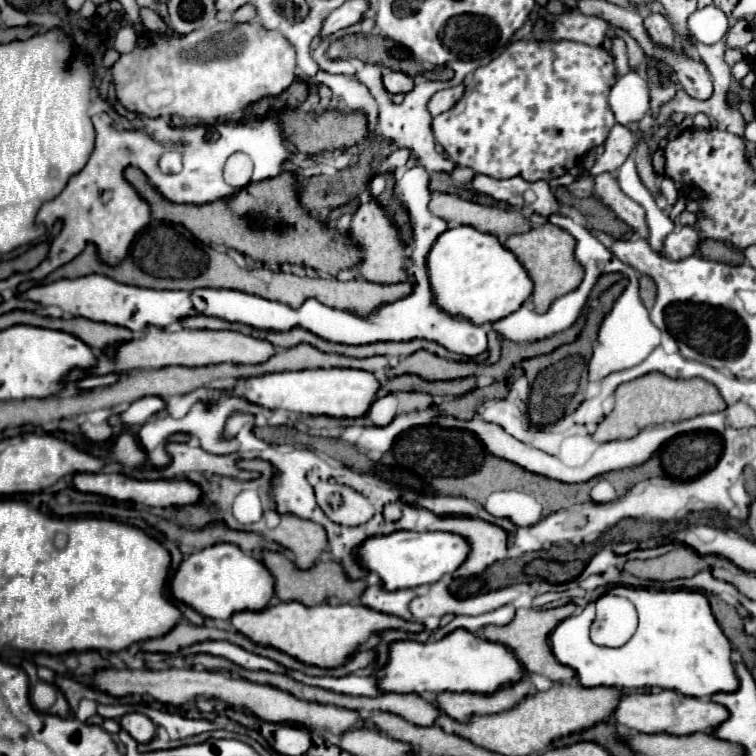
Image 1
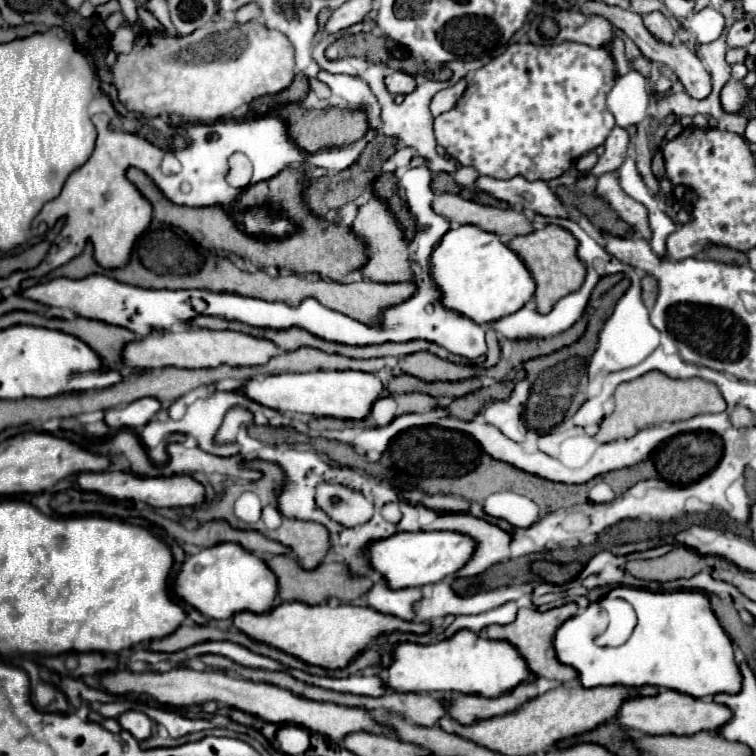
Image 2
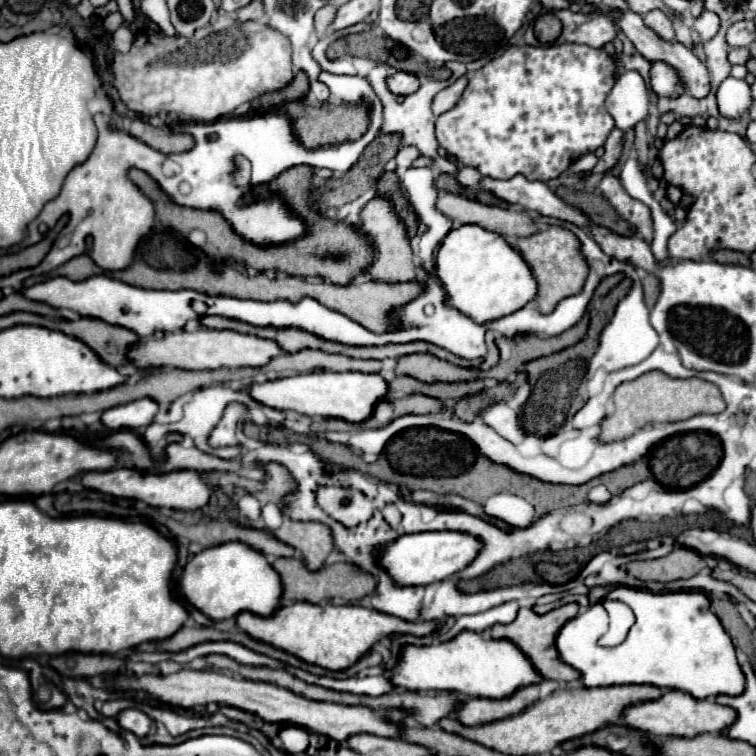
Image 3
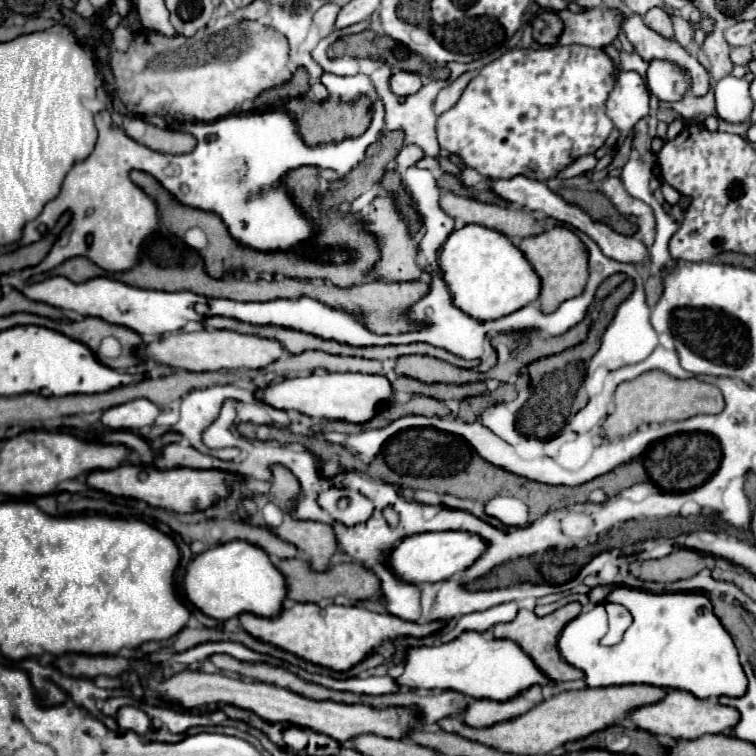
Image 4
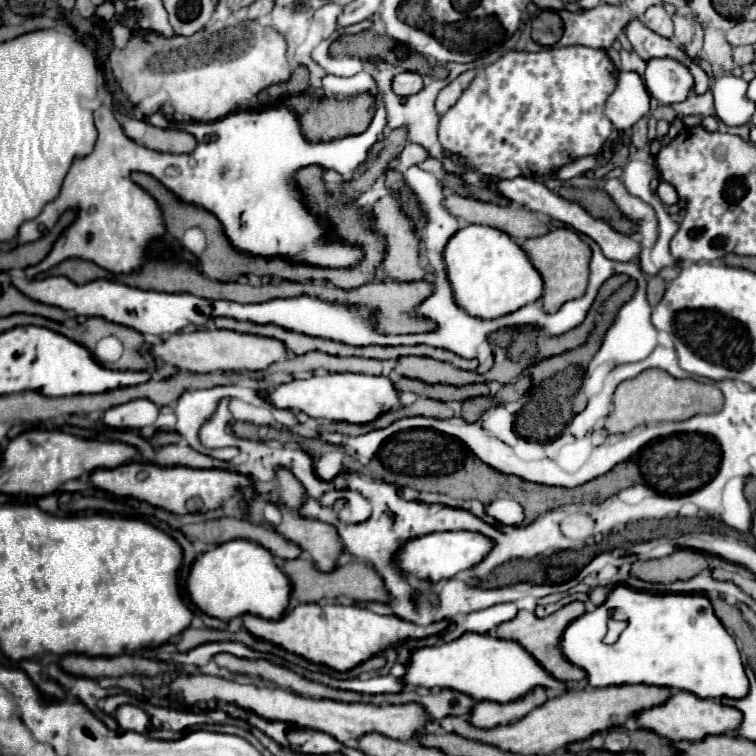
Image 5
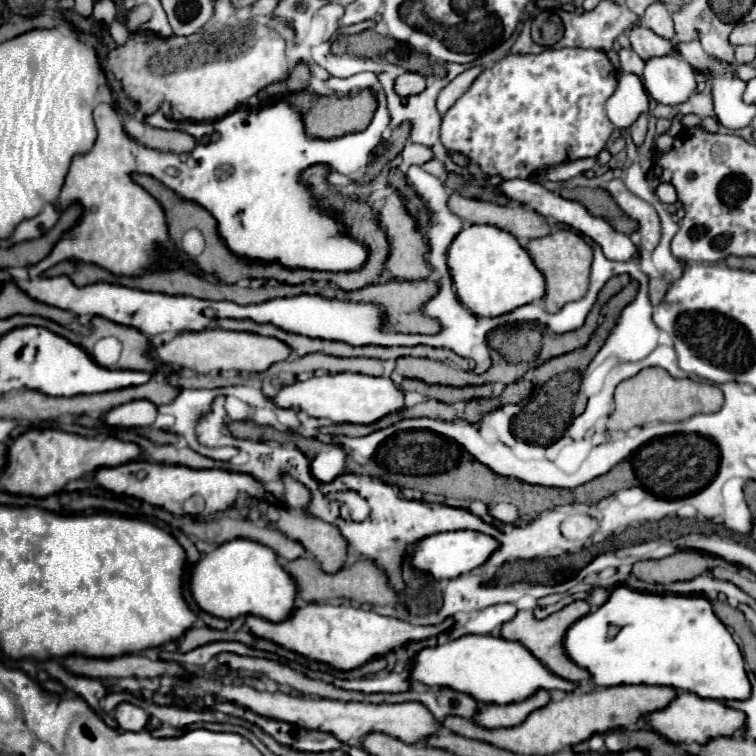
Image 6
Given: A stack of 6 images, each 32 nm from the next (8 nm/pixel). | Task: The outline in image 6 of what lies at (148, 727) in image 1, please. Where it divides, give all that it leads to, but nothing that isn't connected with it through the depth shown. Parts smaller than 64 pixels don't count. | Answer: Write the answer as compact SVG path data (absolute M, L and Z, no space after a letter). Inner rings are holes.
M130 702L118 704L116 710L114 710L114 718L118 720L122 730L134 730L134 732L142 730L146 726L146 722L148 722L146 712L142 708L130 704Z

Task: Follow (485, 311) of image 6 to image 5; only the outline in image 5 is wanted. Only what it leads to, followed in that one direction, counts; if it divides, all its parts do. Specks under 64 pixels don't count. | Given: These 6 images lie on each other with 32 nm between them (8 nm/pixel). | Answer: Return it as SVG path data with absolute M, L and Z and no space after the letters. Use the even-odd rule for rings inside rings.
M466 226L458 230L444 250L444 264L456 302L476 318L500 318L542 296L544 282L528 254L506 234L490 226Z

